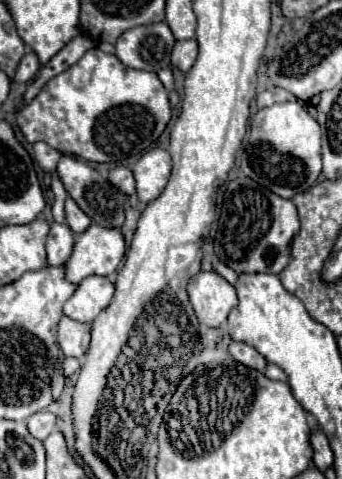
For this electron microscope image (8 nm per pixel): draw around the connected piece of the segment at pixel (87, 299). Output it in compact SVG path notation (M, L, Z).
M88 276L64 304L64 314L76 322L92 322L112 300L112 282L104 276Z

